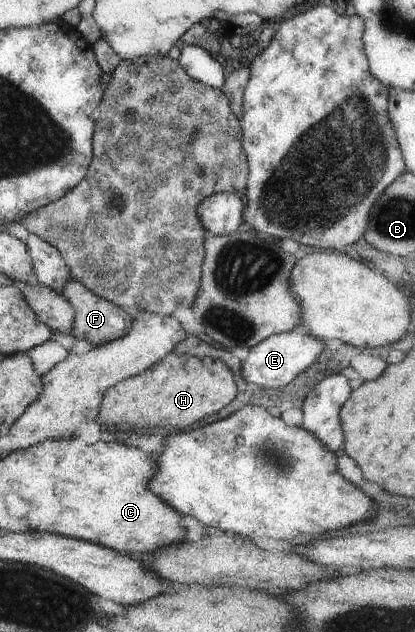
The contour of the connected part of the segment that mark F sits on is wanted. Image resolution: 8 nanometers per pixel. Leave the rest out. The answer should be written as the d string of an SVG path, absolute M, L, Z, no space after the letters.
M68 278L60 292L72 305L74 316L70 334L73 338L86 340L90 344L103 345L104 343L120 338L131 329L132 313L126 308L121 308L88 290L79 280Z

